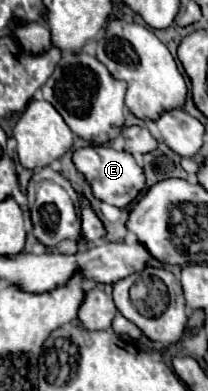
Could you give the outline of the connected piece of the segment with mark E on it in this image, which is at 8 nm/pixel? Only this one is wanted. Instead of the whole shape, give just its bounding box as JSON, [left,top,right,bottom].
[73,146,145,208]

